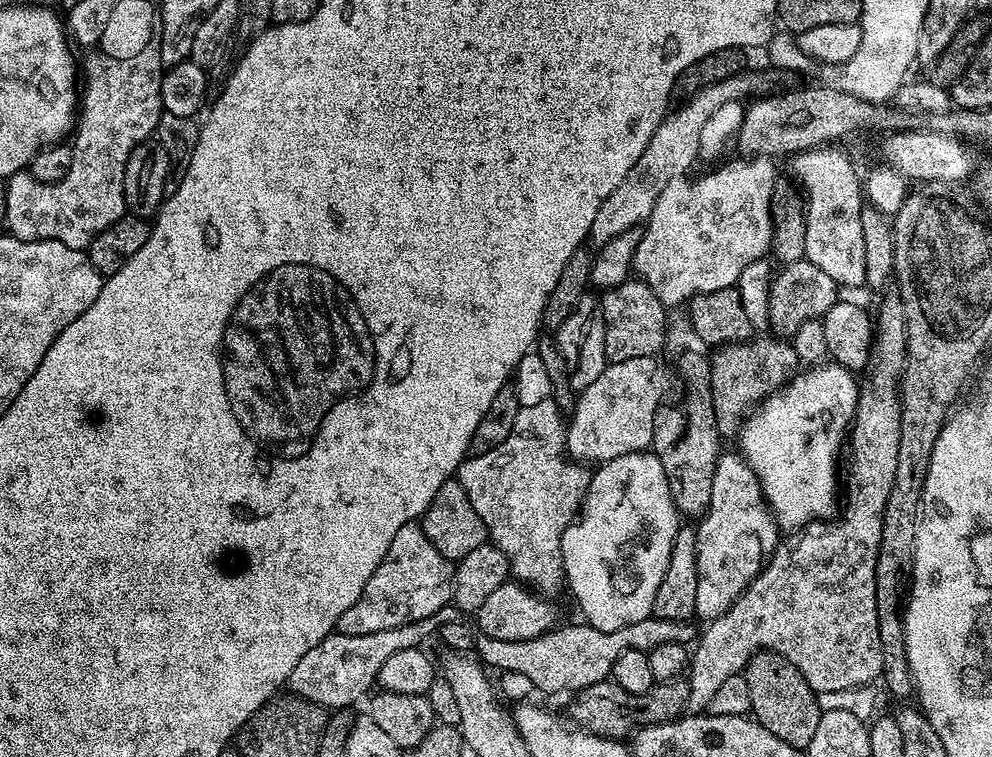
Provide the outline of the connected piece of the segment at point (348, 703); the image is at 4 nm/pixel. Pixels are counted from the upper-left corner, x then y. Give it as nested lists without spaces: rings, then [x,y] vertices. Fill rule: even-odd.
[[[434,615],[410,622],[406,626],[374,630],[374,634],[342,634],[335,631],[331,636],[322,638],[322,642],[311,648],[296,663],[294,670],[290,670],[287,691],[293,696],[301,696],[303,700],[320,704],[325,710],[352,708],[364,695],[367,697],[373,691],[383,664],[391,656],[398,654],[398,650],[427,645],[427,640],[439,633],[441,623],[441,617]]]

